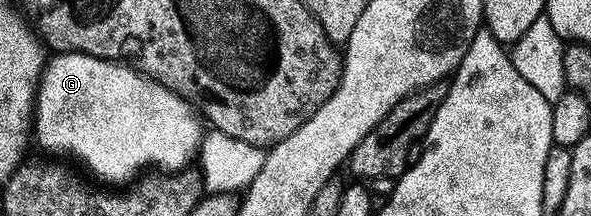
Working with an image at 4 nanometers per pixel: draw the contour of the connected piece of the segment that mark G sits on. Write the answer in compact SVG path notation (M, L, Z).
M59 52L51 57L46 59L43 74L39 78L33 115L34 141L36 138L40 148L51 153L48 155L68 154L76 158L89 173L96 174L103 184L130 183L148 168L159 172L178 172L192 165L191 157L200 153L205 129L196 107L188 99L163 86L156 78L136 70L134 66L128 66L126 62L110 62L74 52Z

